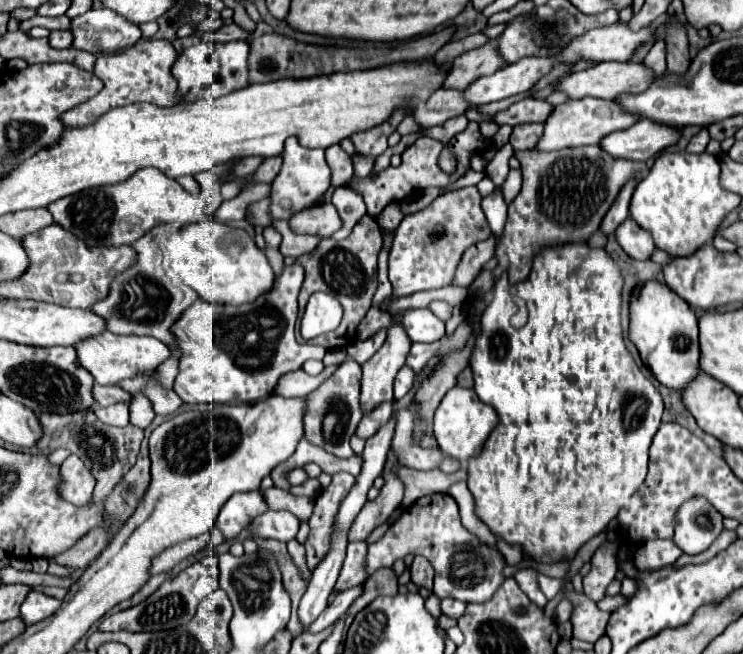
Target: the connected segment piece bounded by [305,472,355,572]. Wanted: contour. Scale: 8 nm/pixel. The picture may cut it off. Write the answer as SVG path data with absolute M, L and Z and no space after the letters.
M339 472L333 476L333 482L329 484L329 488L323 488L323 492L315 500L315 510L309 520L311 534L305 544L307 566L311 572L331 550L331 534L335 532L337 510L353 486L355 486L355 476L347 472Z

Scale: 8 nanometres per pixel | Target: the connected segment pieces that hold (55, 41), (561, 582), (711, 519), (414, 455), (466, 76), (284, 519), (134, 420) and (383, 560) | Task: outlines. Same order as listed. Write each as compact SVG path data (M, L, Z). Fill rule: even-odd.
M53 30L49 35L49 44L57 49L71 48L73 34L71 32L57 32L57 30Z
M538 573L538 584L541 591L548 600L553 599L563 587L567 587L568 590L573 589L571 581L563 579L554 579L547 577L541 573Z
M693 496L675 514L673 542L685 554L699 554L711 546L711 542L723 530L723 516L707 502L707 498Z
M407 408L399 412L397 430L393 436L393 452L401 466L415 468L415 470L433 470L443 460L441 452L423 450L413 444L413 416L411 416L411 410Z
M489 40L485 46L475 48L467 54L461 54L455 58L451 72L447 74L447 80L443 88L455 88L455 90L465 90L471 82L475 82L479 76L493 74L499 68L505 66L503 58L499 56L499 40Z
M267 510L265 514L261 514L261 518L255 518L247 528L265 538L277 538L281 542L289 542L297 536L299 524L301 524L299 518L295 518L293 514Z
M133 398L133 400L131 400L131 424L137 426L137 428L143 428L143 430L145 430L145 428L153 422L153 418L155 418L155 414L151 414L151 408L145 406L145 404L147 404L145 398Z
M431 494L419 498L413 506L409 506L395 524L389 526L385 536L369 546L367 552L367 572L373 574L381 566L393 566L395 560L405 558L407 554L413 556L425 556L433 568L435 568L435 596L437 598L455 598L461 602L487 602L491 594L501 586L503 582L503 568L505 562L497 550L491 550L489 546L483 546L471 532L467 532L459 520L459 510L449 494Z

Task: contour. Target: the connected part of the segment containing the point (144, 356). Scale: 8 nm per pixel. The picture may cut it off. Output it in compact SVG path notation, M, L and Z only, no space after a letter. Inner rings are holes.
M109 330L101 332L97 336L85 338L83 342L77 342L75 350L77 350L77 358L79 358L81 366L87 368L93 374L95 382L99 382L99 384L117 384L123 378L131 378L131 374L155 370L165 358L171 356L169 348L155 338L119 336L119 334L113 334Z

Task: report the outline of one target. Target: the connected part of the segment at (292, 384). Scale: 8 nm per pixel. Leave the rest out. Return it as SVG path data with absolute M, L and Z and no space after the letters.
M331 364L319 376L309 376L303 370L295 370L291 374L283 374L283 378L279 378L279 382L275 384L273 394L275 396L283 396L283 398L307 396L309 392L317 390L317 386L323 384L323 380L327 380L337 368L339 368L339 364Z

